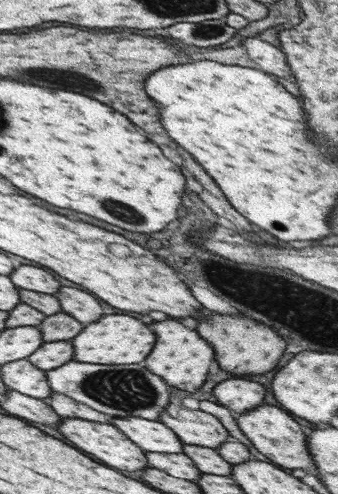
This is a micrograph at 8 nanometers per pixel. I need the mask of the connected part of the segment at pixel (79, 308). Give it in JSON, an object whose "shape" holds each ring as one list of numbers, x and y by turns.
{"shape":[[60,287,55,296,60,299,62,311,72,315,80,323,94,323,104,315,104,307,98,303,98,299,86,291,74,287]]}

